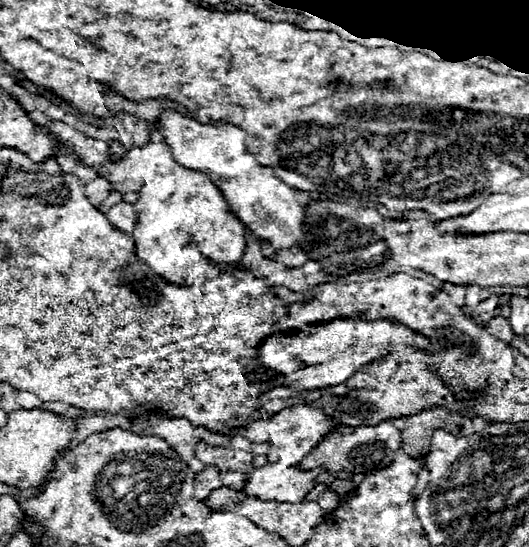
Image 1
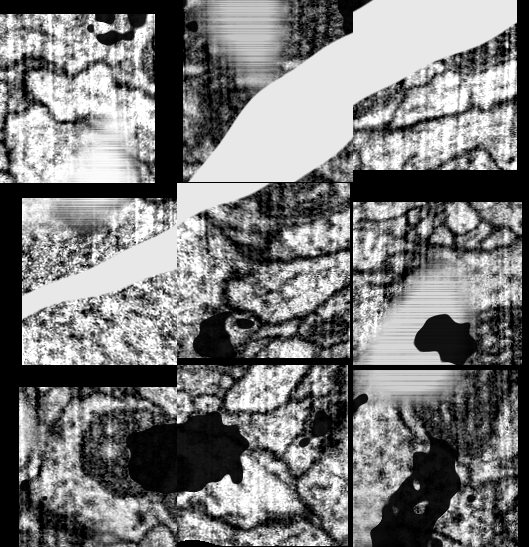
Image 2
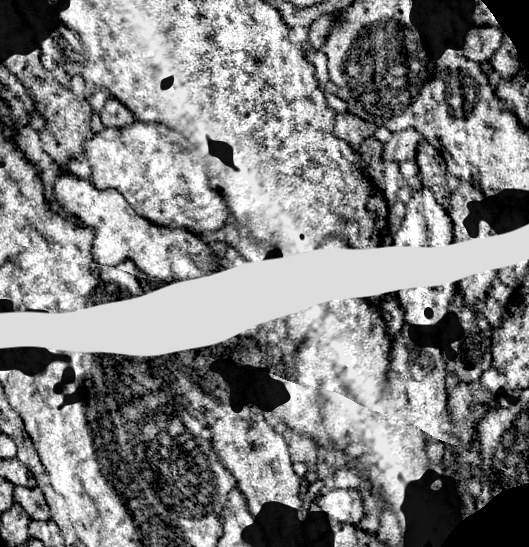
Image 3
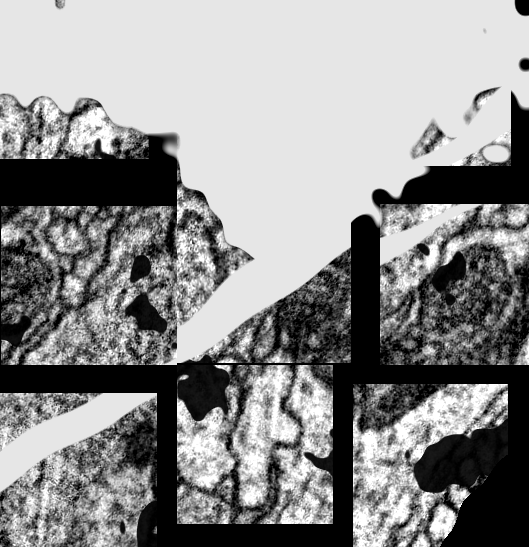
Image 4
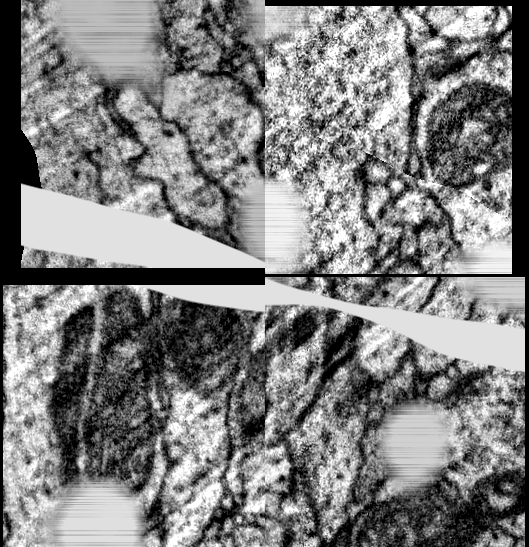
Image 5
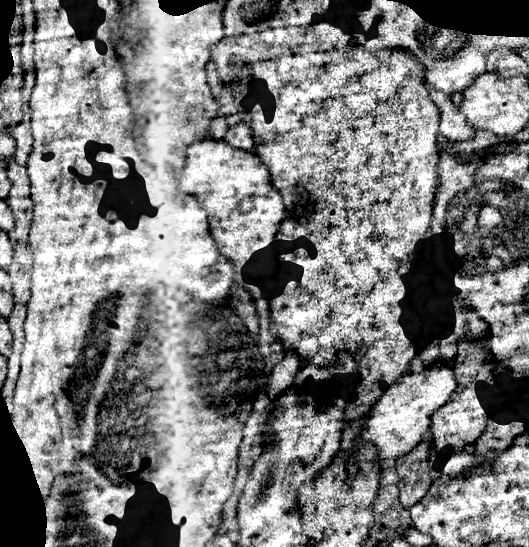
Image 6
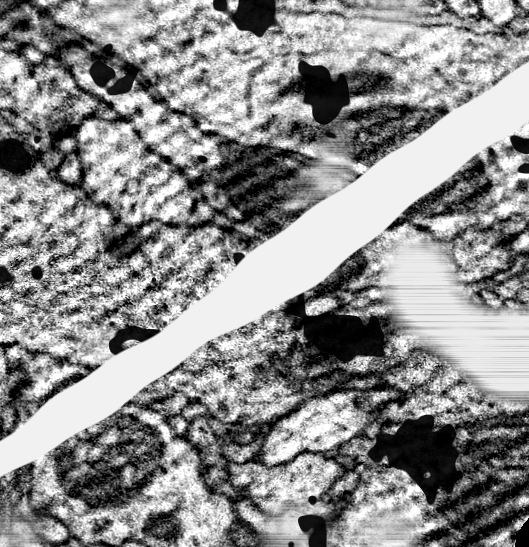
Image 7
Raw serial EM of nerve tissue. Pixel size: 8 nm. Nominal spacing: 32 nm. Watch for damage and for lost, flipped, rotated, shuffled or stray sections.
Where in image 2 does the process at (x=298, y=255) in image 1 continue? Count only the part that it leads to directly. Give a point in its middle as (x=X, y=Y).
(x=205, y=149)

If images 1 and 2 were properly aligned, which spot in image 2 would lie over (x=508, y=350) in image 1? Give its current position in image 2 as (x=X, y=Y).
(x=453, y=250)

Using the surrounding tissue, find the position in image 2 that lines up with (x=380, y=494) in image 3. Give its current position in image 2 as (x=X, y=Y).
(x=467, y=250)

